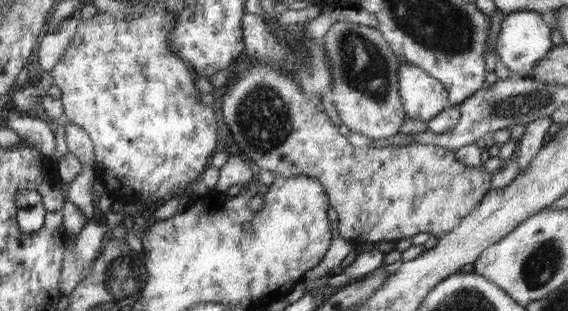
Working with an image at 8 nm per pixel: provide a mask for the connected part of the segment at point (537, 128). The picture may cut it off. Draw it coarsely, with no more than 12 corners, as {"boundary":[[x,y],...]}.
{"boundary":[[551,117],[526,123],[517,140],[520,173],[547,142]]}

